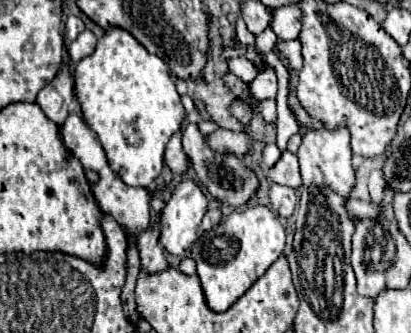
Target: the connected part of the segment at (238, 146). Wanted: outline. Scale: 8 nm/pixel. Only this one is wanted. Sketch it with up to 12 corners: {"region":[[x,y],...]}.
{"region":[[219,128],[205,142],[217,154],[245,158],[253,150],[247,128]]}

